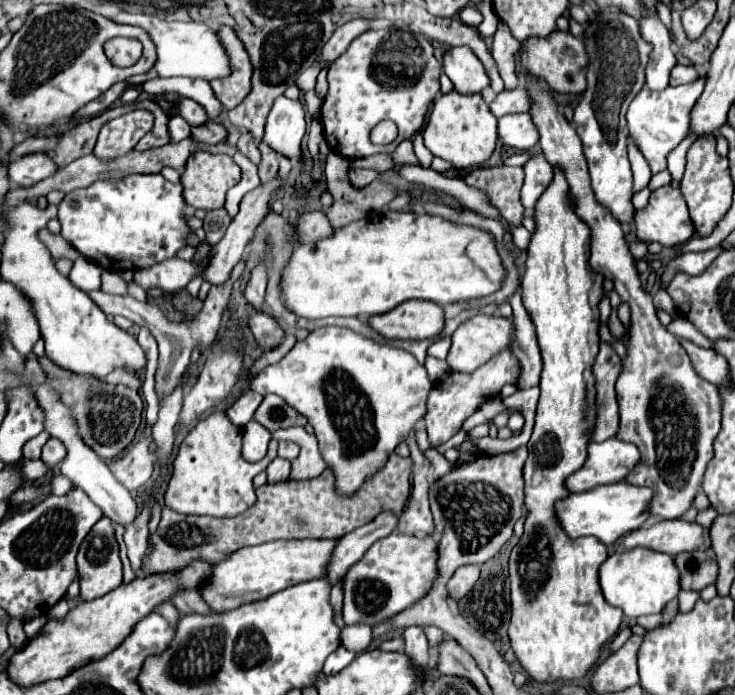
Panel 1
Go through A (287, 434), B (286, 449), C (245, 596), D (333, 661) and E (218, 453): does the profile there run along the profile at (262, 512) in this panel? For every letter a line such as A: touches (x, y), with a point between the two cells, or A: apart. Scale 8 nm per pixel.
A: touches (309, 479)
B: apart
C: touches (275, 540)
D: apart
E: touches (213, 516)

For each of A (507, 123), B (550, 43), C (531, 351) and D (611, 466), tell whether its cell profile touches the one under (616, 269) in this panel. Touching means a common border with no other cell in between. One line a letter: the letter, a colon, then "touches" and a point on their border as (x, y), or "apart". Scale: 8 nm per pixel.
A: touches (535, 127)
B: touches (534, 79)
C: apart
D: touches (638, 450)

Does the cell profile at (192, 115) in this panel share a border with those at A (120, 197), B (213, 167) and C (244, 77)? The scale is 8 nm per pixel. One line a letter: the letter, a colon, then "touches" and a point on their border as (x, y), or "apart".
A: apart
B: apart
C: apart

